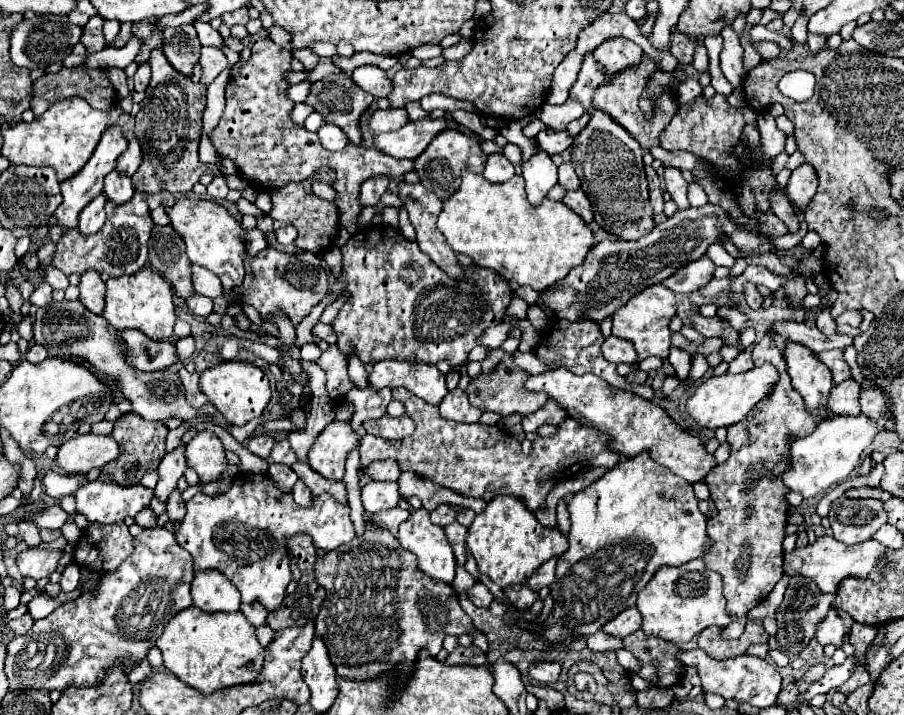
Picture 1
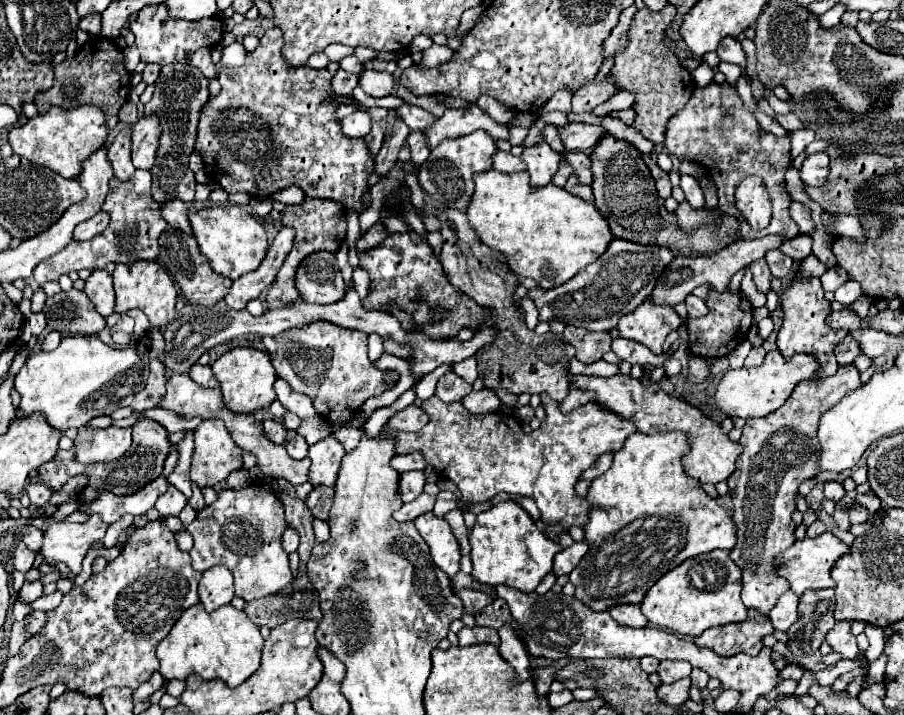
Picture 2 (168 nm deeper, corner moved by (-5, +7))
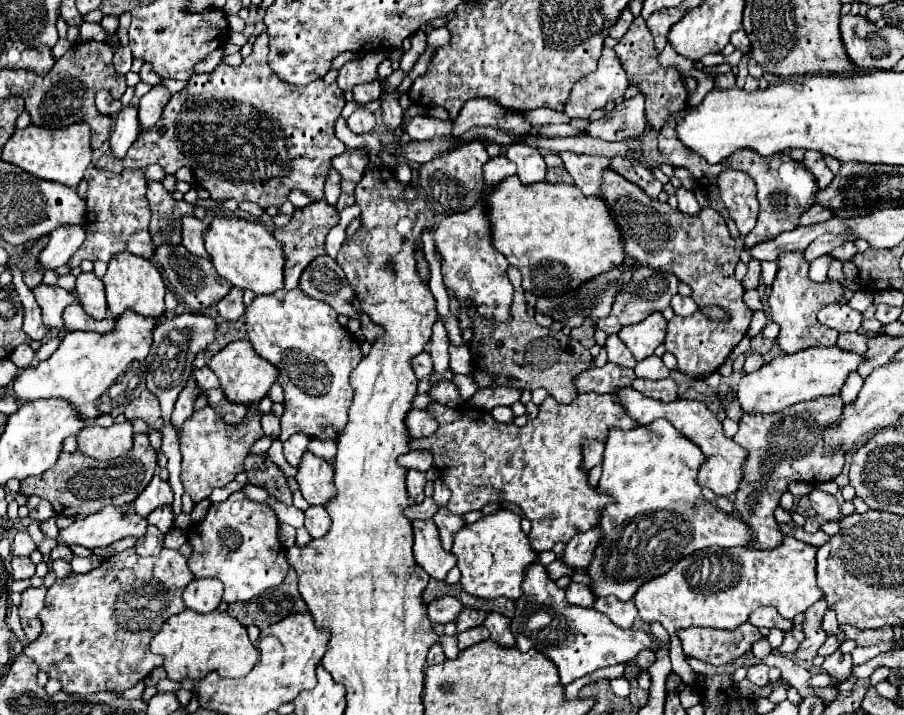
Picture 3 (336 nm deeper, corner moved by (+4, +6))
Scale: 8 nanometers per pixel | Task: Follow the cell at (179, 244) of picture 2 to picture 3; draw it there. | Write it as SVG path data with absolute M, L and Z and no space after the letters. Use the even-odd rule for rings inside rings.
M158 245L154 261L160 265L160 271L164 273L170 289L178 295L180 301L184 301L194 311L204 311L206 307L218 303L232 287L230 283L226 283L226 279L218 277L210 259L200 259L188 253L182 245Z

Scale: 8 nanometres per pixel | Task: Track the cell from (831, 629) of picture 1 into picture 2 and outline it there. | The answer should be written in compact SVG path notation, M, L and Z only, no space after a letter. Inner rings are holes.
M837 622L835 628L827 634L827 644L845 660L853 660L859 654L855 636L851 634L851 624L847 622Z

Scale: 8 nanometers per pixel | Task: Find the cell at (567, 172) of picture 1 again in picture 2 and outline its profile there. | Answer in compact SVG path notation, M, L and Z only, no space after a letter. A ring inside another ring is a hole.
M569 152L567 156L567 162L575 168L575 174L579 178L581 184L591 184L593 182L593 172L591 172L591 158L589 154L585 152Z

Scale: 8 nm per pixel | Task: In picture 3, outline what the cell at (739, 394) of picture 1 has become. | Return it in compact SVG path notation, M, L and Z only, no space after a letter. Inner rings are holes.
M810 347L792 355L780 355L764 363L758 371L742 375L734 399L744 413L776 413L798 401L810 401L822 395L834 395L842 389L846 375L856 371L864 357L842 351L840 347Z

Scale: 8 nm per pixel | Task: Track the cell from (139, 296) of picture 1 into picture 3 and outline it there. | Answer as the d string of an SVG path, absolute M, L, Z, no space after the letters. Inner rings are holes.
M116 253L110 263L108 263L108 271L102 277L104 287L106 287L106 301L108 301L108 309L112 311L114 317L120 317L122 311L134 311L138 315L146 315L146 317L154 317L160 319L164 315L164 281L160 271L142 257L136 257L132 253Z

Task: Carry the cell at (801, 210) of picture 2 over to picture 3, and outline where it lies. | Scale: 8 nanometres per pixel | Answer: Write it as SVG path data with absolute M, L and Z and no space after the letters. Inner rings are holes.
M812 205L806 213L802 213L800 217L800 225L812 225L812 223L820 223L820 221L826 221L832 217L832 211L822 207L822 205Z

